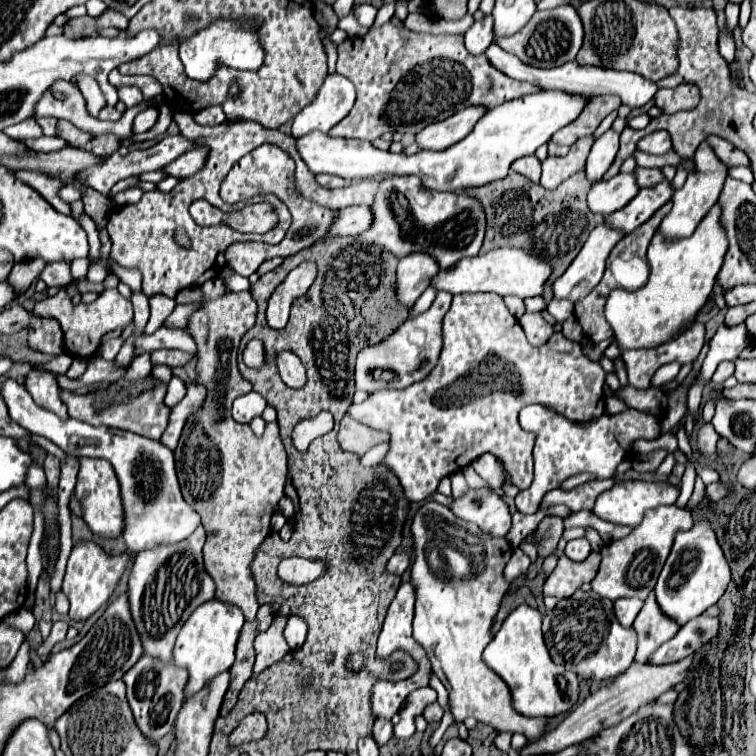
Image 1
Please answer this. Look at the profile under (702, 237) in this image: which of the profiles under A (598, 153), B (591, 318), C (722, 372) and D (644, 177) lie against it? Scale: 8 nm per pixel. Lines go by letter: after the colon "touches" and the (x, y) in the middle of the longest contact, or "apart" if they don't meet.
A: apart
B: touches (604, 315)
C: apart
D: apart

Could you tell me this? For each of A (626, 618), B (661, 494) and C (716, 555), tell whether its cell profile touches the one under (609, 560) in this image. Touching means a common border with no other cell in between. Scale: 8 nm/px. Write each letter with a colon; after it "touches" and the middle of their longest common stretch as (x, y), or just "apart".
A: touches (629, 597)
B: touches (652, 508)
C: touches (669, 552)

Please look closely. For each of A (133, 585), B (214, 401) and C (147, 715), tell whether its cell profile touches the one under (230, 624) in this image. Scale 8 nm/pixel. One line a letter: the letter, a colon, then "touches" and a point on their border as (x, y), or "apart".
A: touches (184, 623)
B: touches (234, 606)
C: touches (186, 679)

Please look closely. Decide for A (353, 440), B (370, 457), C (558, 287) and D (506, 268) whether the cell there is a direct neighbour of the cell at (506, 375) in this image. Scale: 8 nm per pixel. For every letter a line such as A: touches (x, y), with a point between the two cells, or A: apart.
A: touches (369, 426)
B: touches (385, 454)
C: apart
D: touches (480, 291)

